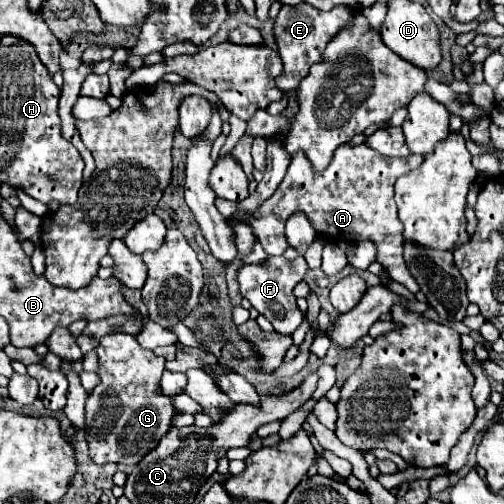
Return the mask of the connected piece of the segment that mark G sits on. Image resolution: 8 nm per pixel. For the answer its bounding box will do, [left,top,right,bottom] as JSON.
[85,333,175,465]

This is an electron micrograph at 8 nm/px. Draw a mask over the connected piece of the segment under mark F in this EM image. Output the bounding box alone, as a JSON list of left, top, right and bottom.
[239,247,307,335]

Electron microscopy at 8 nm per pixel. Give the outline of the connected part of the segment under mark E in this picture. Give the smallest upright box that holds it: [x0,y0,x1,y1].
[267,3,351,115]

